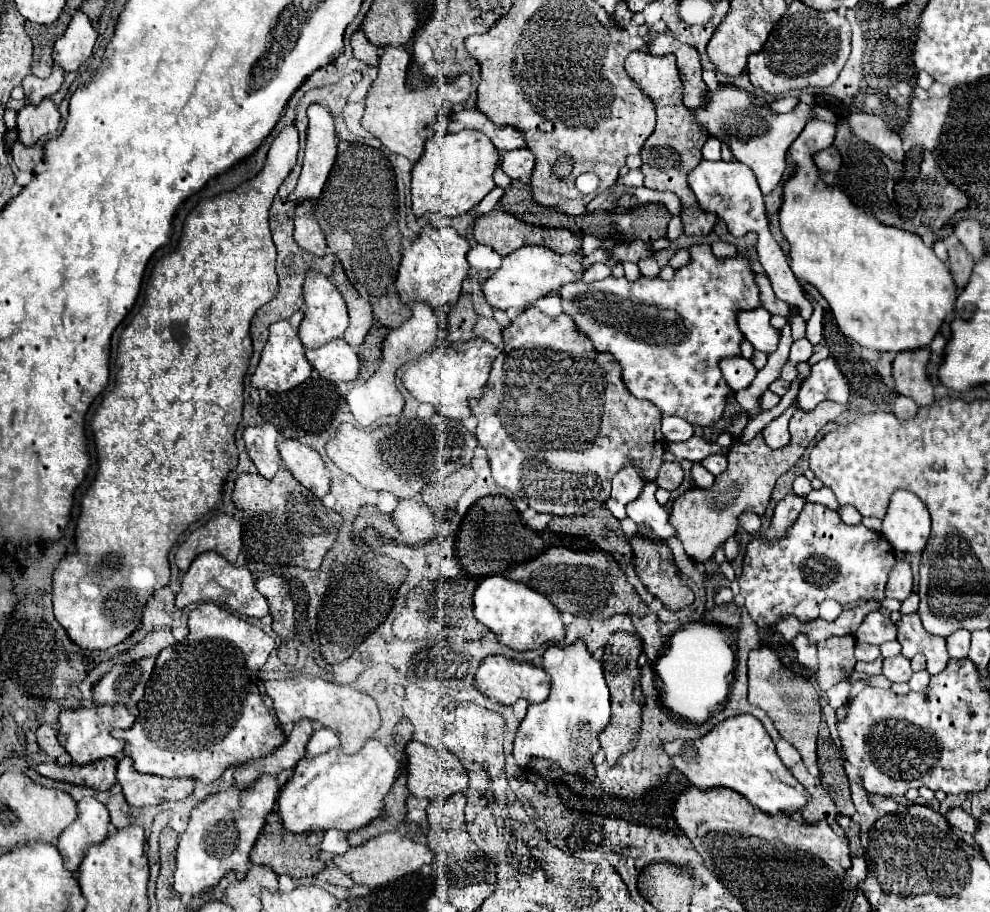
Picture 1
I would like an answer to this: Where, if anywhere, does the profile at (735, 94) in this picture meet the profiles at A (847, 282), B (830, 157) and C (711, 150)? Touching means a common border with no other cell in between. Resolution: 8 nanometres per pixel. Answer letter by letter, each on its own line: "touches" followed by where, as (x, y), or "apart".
A: touches (796, 137)
B: apart
C: touches (715, 139)

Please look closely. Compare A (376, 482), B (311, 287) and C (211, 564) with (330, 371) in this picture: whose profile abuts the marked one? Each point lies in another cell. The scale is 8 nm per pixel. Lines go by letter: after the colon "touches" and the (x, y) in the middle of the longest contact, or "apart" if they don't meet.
A: apart
B: touches (324, 343)
C: apart

